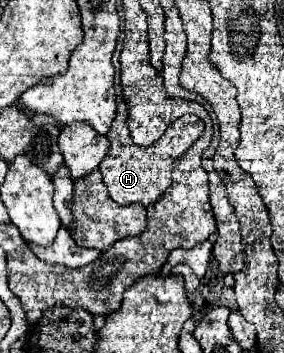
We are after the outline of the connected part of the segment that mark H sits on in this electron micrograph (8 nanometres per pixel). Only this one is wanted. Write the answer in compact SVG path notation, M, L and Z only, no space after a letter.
M118 99L116 103L118 103L118 113L110 125L108 135L106 135L112 145L110 145L110 151L98 169L100 169L102 179L110 191L110 197L118 205L142 203L144 207L148 207L170 187L170 171L174 167L174 161L180 159L184 155L184 151L188 147L192 147L192 143L202 135L204 123L200 117L192 115L192 123L182 123L182 137L162 137L158 143L154 143L150 147L138 147L132 143L130 131L126 127L128 111L124 107L124 101Z

